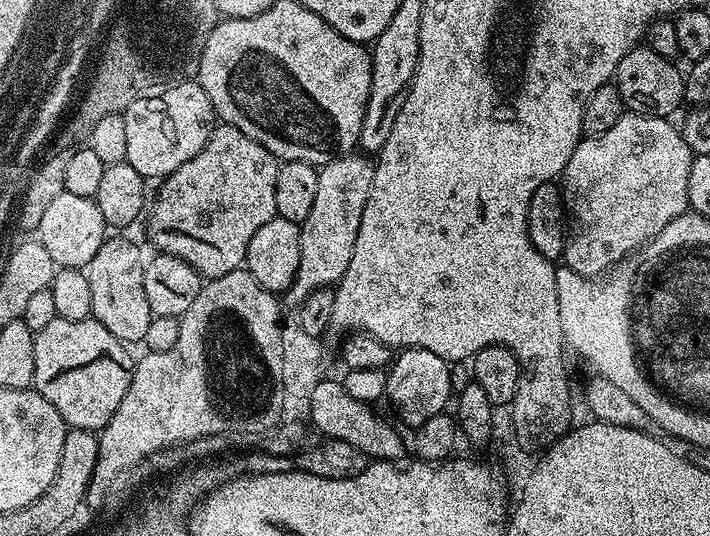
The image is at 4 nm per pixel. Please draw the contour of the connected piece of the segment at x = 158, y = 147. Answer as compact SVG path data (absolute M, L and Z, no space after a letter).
M195 79L170 86L170 90L152 98L152 136L144 138L140 132L140 136L130 136L130 140L126 140L126 163L145 178L169 176L206 146L213 127L212 103Z

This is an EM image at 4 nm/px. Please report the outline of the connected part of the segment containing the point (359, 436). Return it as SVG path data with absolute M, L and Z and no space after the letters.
M323 378L314 386L314 392L310 397L308 420L313 429L316 427L318 431L325 432L325 437L350 442L350 446L354 446L369 461L399 461L401 457L398 454L388 454L388 432L393 425L372 411L376 410L363 404L358 398L350 398L339 379Z

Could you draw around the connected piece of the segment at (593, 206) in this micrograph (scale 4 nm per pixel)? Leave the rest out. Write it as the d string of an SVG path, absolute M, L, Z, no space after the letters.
M625 114L606 130L597 136L584 136L580 145L570 154L570 162L566 162L562 173L562 191L564 194L564 211L566 213L566 239L564 241L563 263L570 270L574 270L583 276L593 278L599 277L600 272L607 270L611 264L619 265L624 257L631 256L639 248L643 248L649 240L655 240L662 226L674 218L678 218L682 213L689 211L688 187L690 186L690 166L694 159L692 147L684 140L683 131L679 127L672 125L671 119L662 116L638 116L635 114Z

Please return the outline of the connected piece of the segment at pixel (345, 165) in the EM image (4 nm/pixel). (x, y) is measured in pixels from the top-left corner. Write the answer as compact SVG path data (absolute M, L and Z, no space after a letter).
M356 154L337 155L318 171L314 206L310 206L310 214L300 225L298 274L286 293L286 299L295 306L303 305L305 298L320 288L339 284L342 274L346 274L346 266L350 266L350 254L354 254L362 210L366 210L366 198L370 198L374 167L367 155L352 155Z

